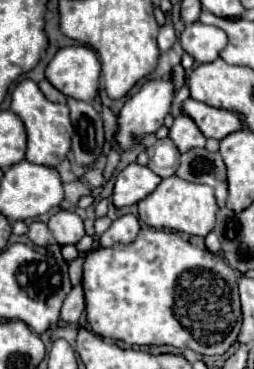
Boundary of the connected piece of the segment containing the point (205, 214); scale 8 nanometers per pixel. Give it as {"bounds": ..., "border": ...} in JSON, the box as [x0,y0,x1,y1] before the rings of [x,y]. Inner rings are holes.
{"bounds":[138,175,218,237],"border":[[[176,175],[162,179],[162,183],[154,189],[154,193],[150,193],[146,199],[138,203],[140,221],[144,221],[146,225],[156,229],[182,231],[182,233],[200,235],[200,237],[206,237],[214,229],[216,211],[218,211],[218,205],[214,199],[214,189],[210,189],[210,185],[182,181]]]}

